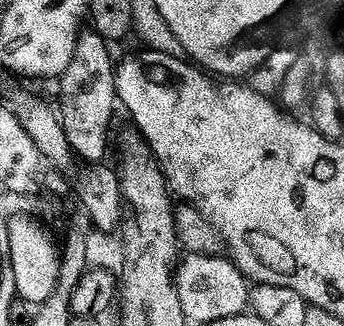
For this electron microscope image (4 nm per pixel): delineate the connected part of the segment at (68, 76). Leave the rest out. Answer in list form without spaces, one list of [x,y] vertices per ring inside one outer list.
[[[92,28],[80,31],[78,42],[74,46],[73,57],[65,72],[60,74],[59,104],[57,113],[69,140],[71,150],[82,163],[96,165],[104,158],[107,148],[107,132],[113,116],[113,108],[117,106],[115,92],[115,62],[109,54],[108,43]]]

